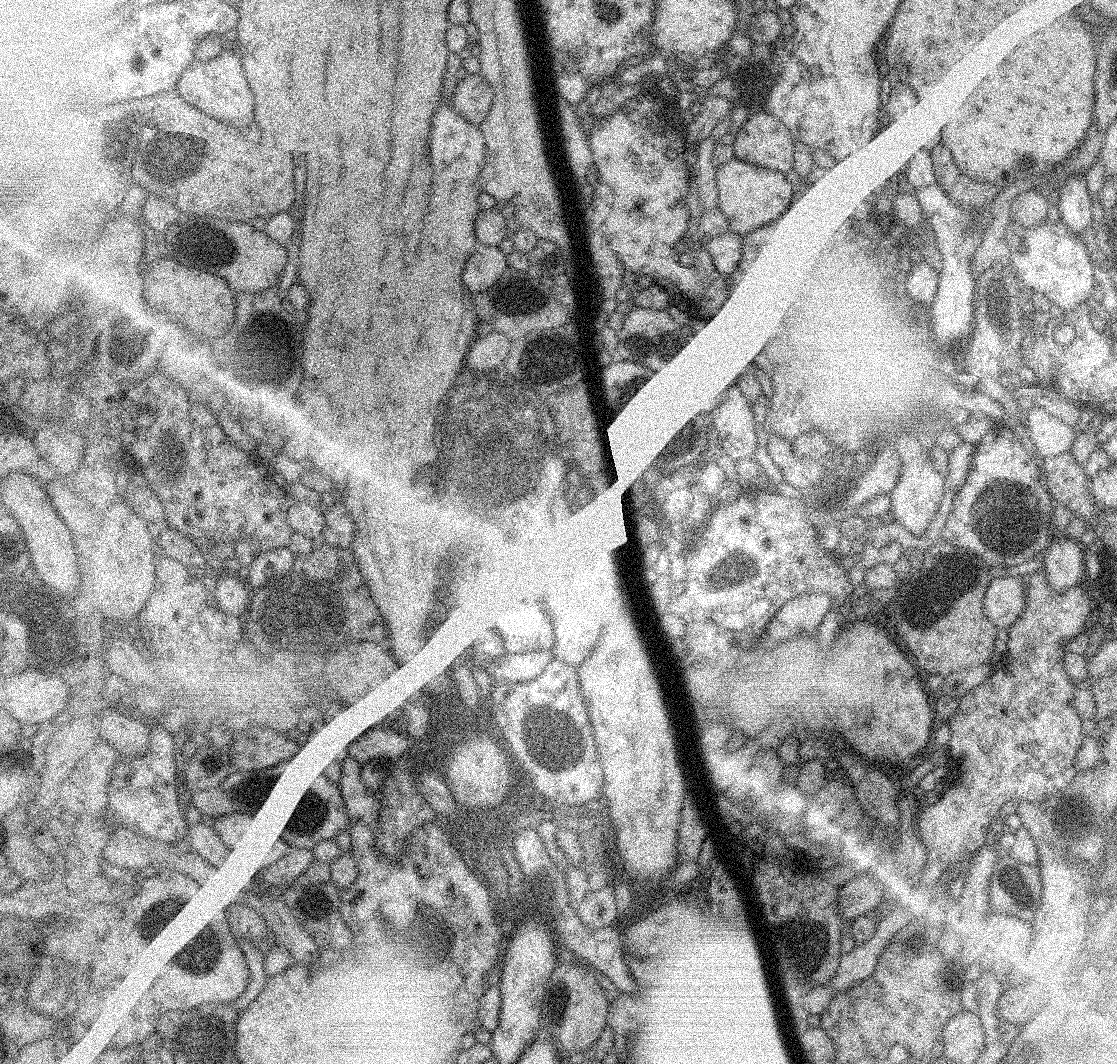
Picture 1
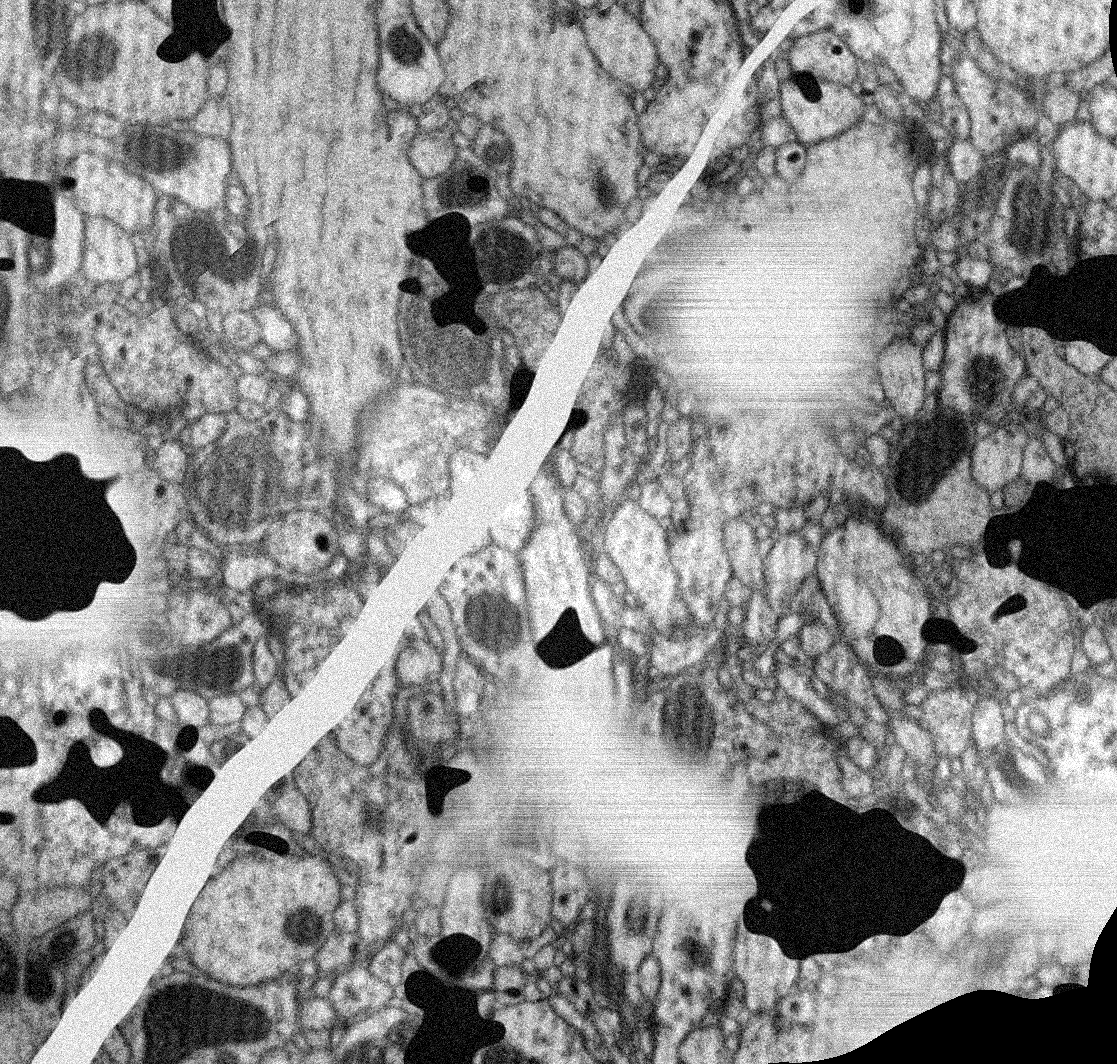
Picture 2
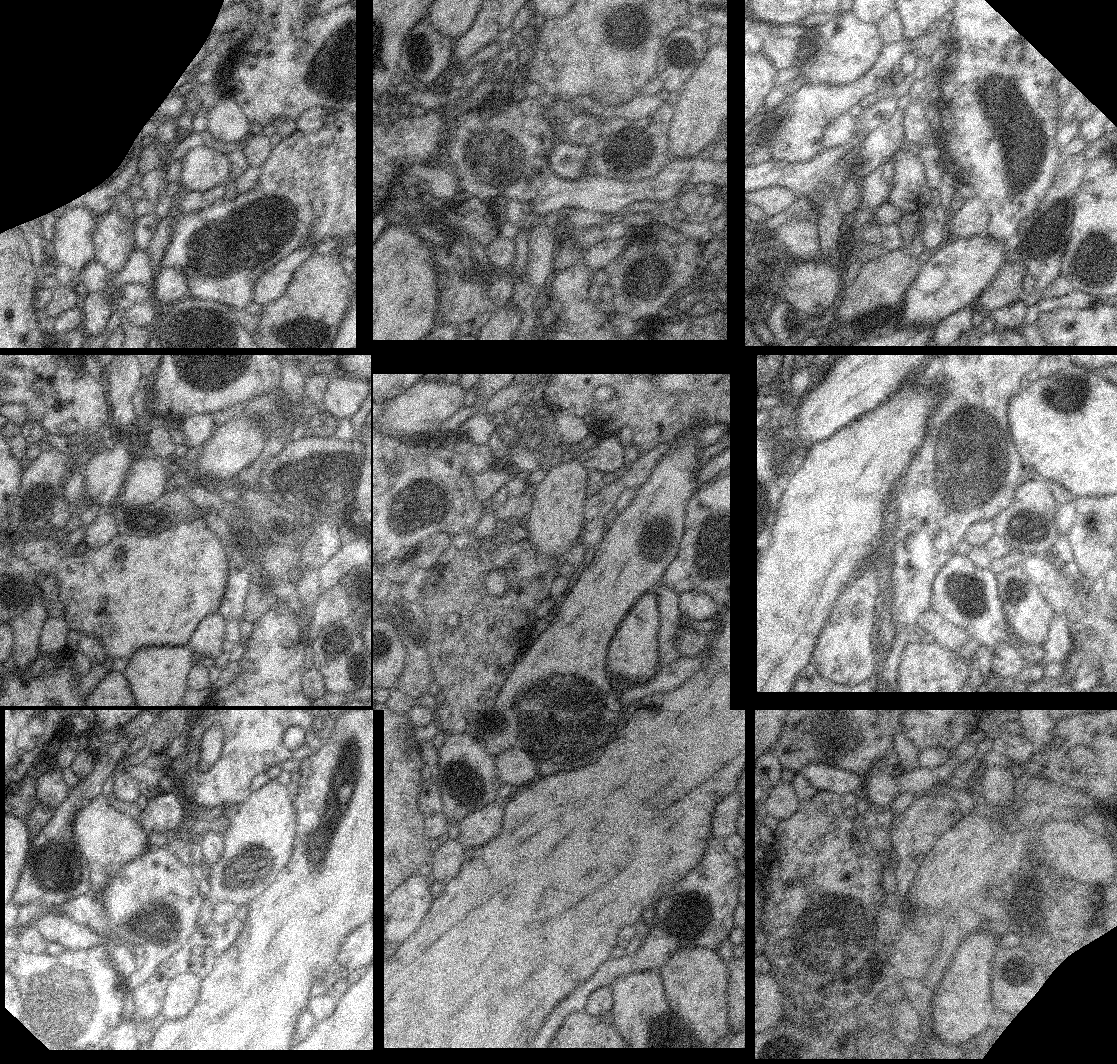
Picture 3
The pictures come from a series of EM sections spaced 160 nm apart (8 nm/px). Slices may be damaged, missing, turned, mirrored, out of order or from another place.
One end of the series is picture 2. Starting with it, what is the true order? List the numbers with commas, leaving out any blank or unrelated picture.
2, 1, 3

